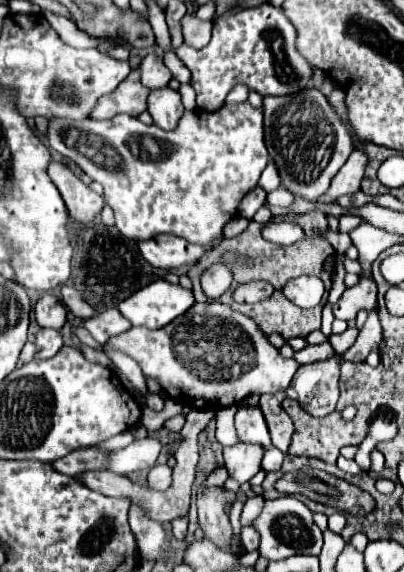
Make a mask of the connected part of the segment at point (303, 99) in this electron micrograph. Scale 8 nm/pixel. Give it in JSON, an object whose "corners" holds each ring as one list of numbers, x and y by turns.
{"corners":[[318,89,282,99,264,99,264,141,282,177,282,187,308,201,316,201,318,195,326,193,332,177,354,151,346,125]]}

